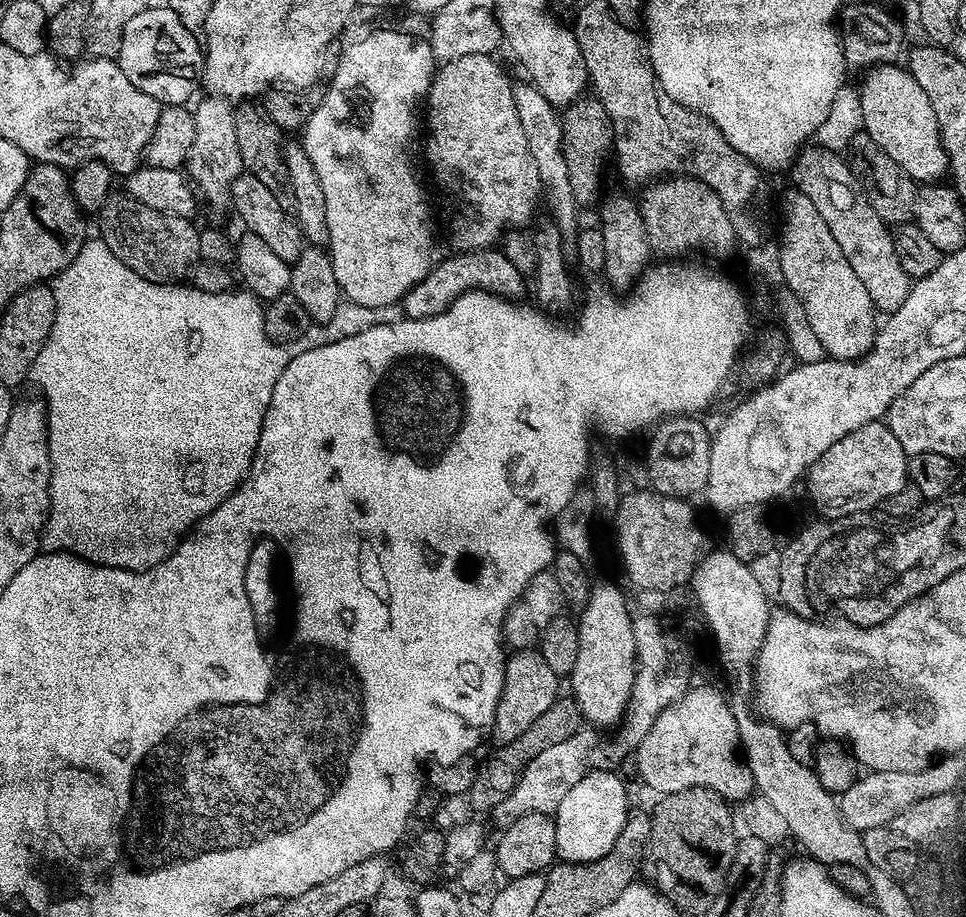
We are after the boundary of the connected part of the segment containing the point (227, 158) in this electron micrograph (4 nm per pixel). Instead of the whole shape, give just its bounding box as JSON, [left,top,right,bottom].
[186,94,244,212]

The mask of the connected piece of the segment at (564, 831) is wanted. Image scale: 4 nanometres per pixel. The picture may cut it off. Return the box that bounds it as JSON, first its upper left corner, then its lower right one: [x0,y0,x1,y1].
[556,769,630,863]

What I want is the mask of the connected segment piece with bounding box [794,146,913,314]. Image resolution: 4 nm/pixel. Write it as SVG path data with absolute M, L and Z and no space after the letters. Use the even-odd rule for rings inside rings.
M808 146L796 156L795 168L795 187L802 194L806 194L814 202L818 213L822 214L822 219L838 242L839 249L865 286L875 311L880 314L896 312L902 302L906 302L913 281L906 274L906 270L902 270L902 262L898 262L889 225L885 224L882 218L878 218L874 206L870 206L870 202L864 197L864 191L849 168L847 159L830 149Z

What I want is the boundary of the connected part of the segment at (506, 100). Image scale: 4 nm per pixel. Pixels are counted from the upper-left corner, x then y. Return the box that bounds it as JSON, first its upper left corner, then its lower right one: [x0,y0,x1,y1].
[424,54,542,252]

